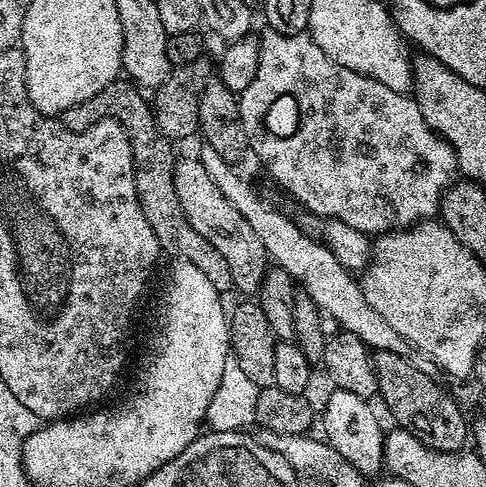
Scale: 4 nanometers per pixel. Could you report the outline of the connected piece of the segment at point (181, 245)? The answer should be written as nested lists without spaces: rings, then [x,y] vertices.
[[[120,78],[114,80],[105,90],[93,94],[85,102],[77,106],[69,106],[61,114],[63,124],[74,132],[84,132],[102,120],[116,120],[125,130],[125,134],[131,143],[133,150],[133,162],[135,163],[135,185],[137,186],[137,198],[141,202],[141,210],[149,226],[153,226],[153,234],[157,234],[157,242],[164,253],[167,252],[175,260],[193,262],[205,278],[209,278],[220,294],[227,294],[235,288],[233,273],[225,258],[214,246],[209,246],[193,226],[189,226],[189,218],[185,218],[185,210],[181,210],[181,202],[177,202],[177,186],[173,186],[173,170],[177,153],[174,152],[172,141],[167,139],[155,121],[152,105],[143,96],[144,93],[130,79]]]

